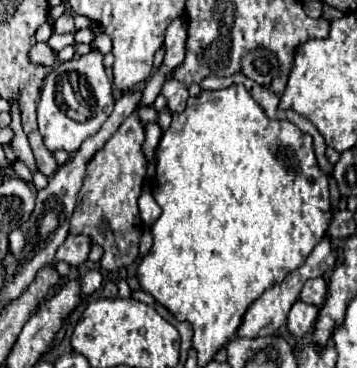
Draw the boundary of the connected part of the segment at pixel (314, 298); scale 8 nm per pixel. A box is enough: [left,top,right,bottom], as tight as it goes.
[301,278,327,306]

